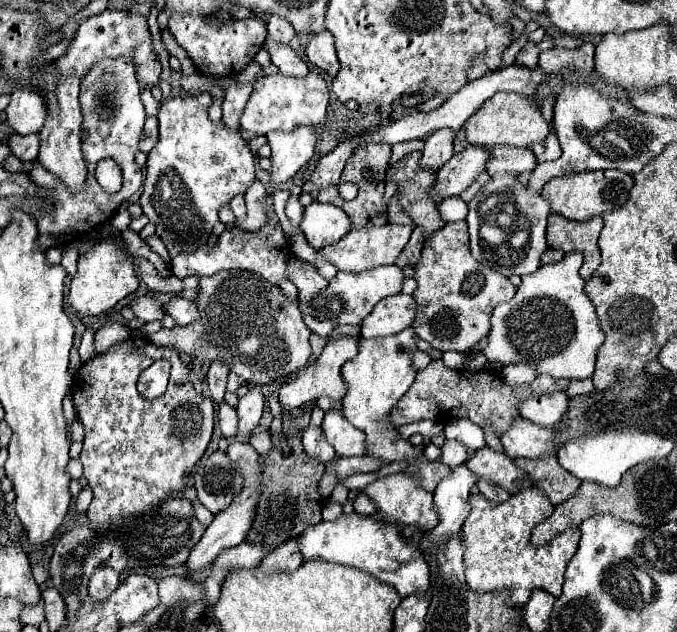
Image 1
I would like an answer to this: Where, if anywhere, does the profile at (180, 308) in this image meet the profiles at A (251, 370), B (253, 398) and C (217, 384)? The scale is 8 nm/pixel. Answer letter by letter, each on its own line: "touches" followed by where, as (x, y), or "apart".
A: touches (194, 319)
B: apart
C: apart

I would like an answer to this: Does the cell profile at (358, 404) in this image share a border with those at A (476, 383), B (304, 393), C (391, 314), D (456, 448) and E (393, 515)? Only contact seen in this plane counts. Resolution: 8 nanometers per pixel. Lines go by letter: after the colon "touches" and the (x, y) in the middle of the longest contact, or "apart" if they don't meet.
A: touches (399, 400)
B: touches (341, 368)
C: touches (385, 335)
D: touches (445, 463)
E: touches (417, 482)

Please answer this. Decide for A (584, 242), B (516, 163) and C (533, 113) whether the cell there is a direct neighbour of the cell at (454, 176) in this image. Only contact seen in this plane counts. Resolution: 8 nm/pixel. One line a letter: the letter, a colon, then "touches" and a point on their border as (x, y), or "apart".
A: apart
B: touches (487, 160)
C: touches (479, 145)

